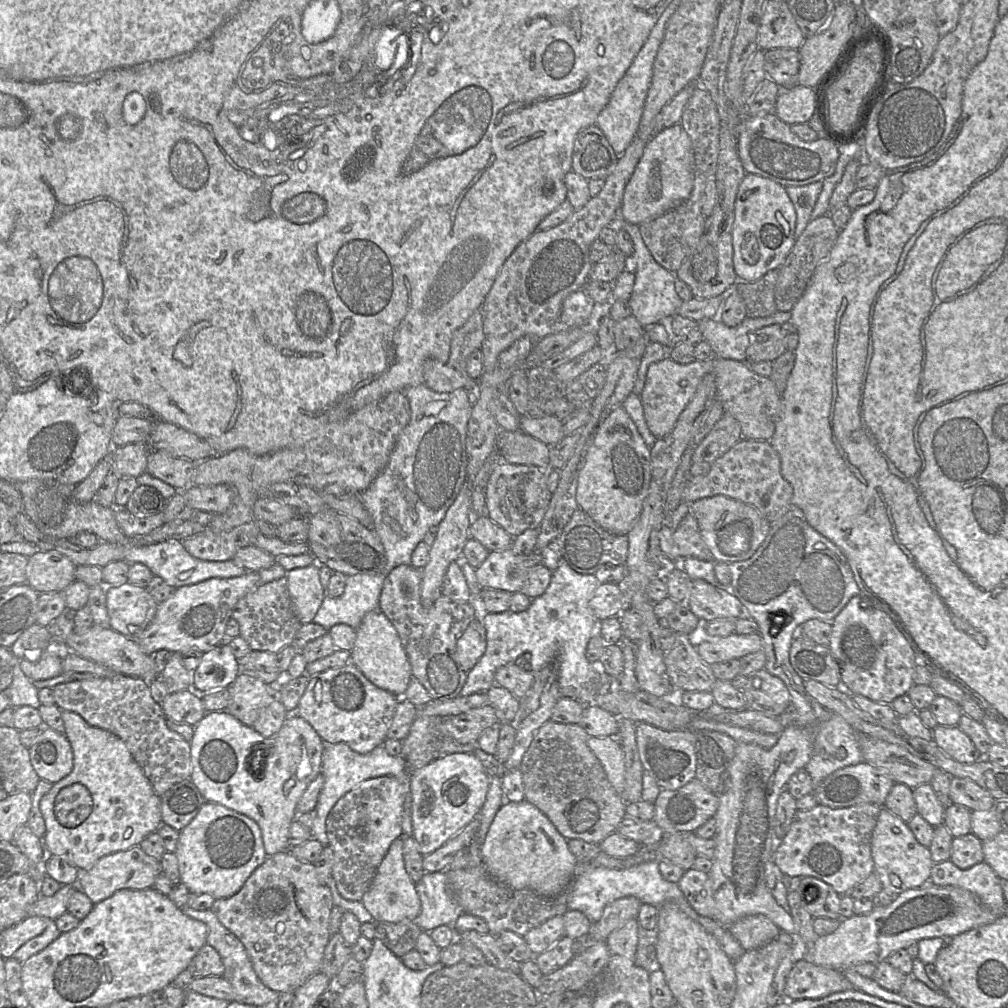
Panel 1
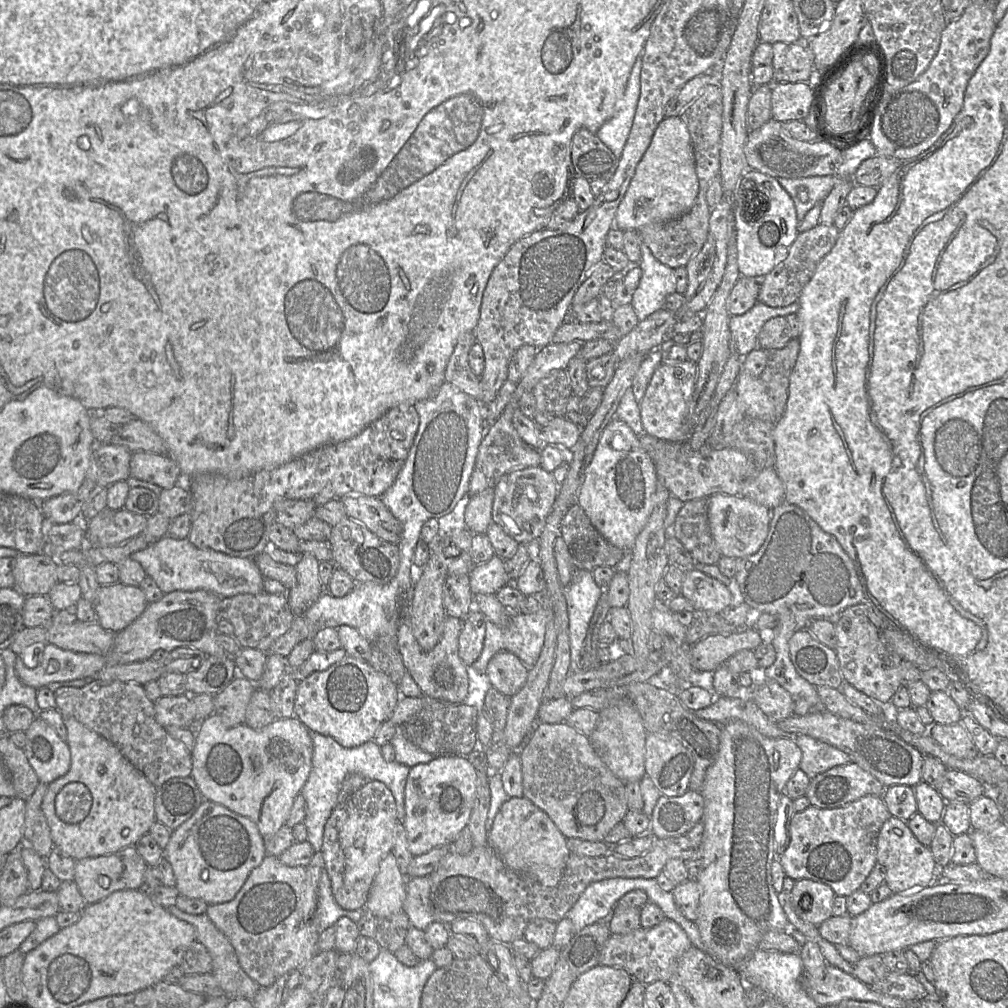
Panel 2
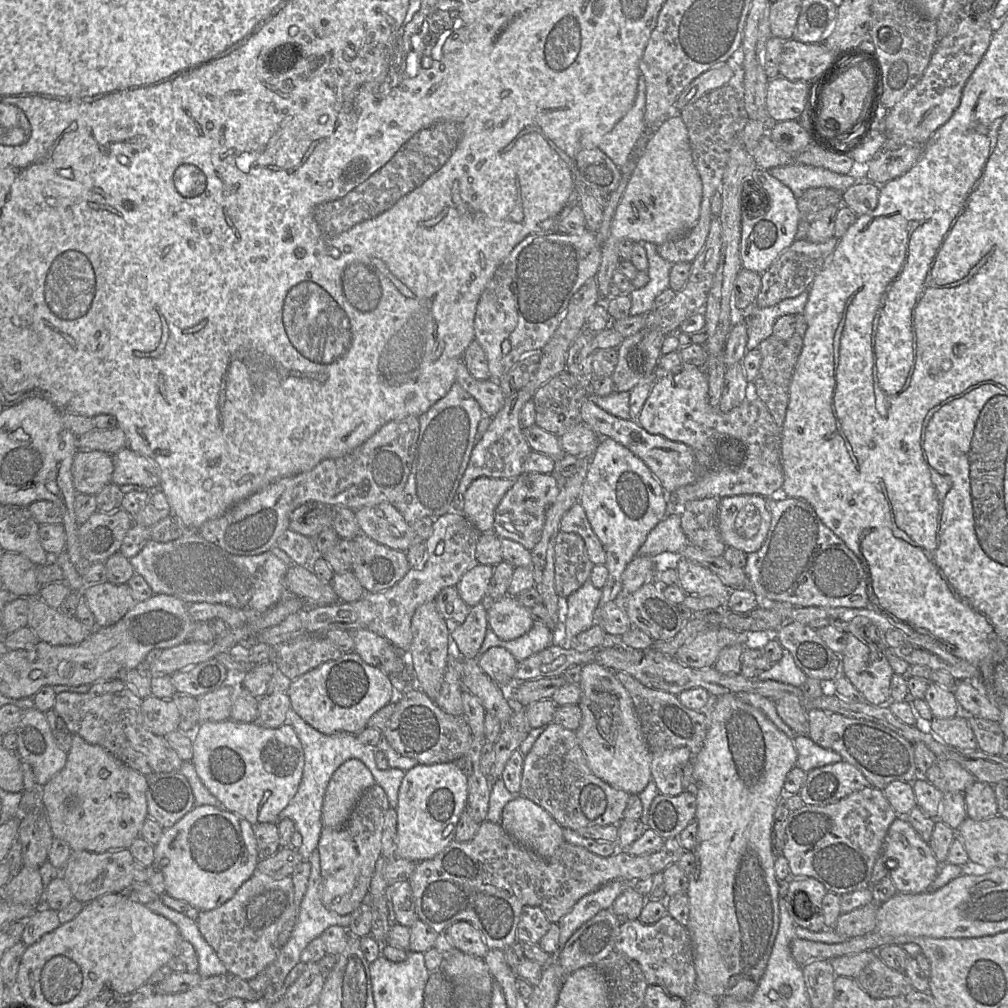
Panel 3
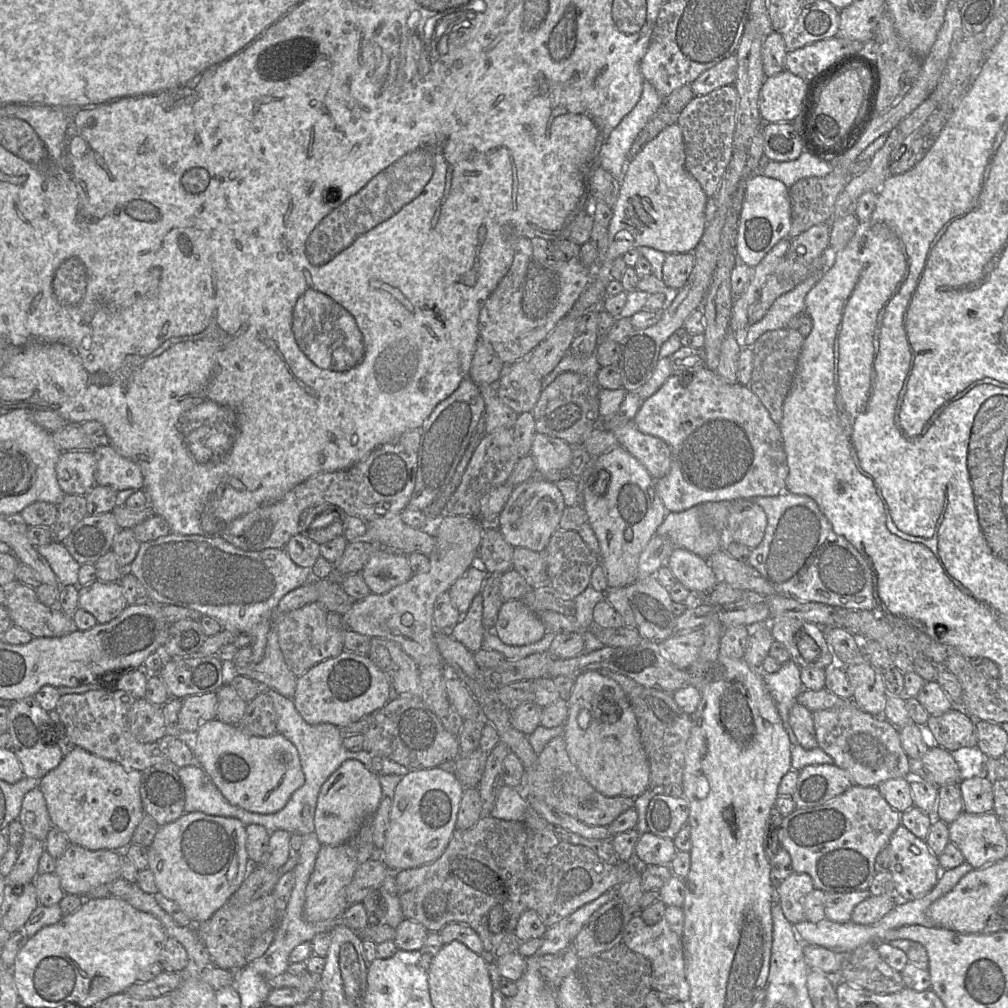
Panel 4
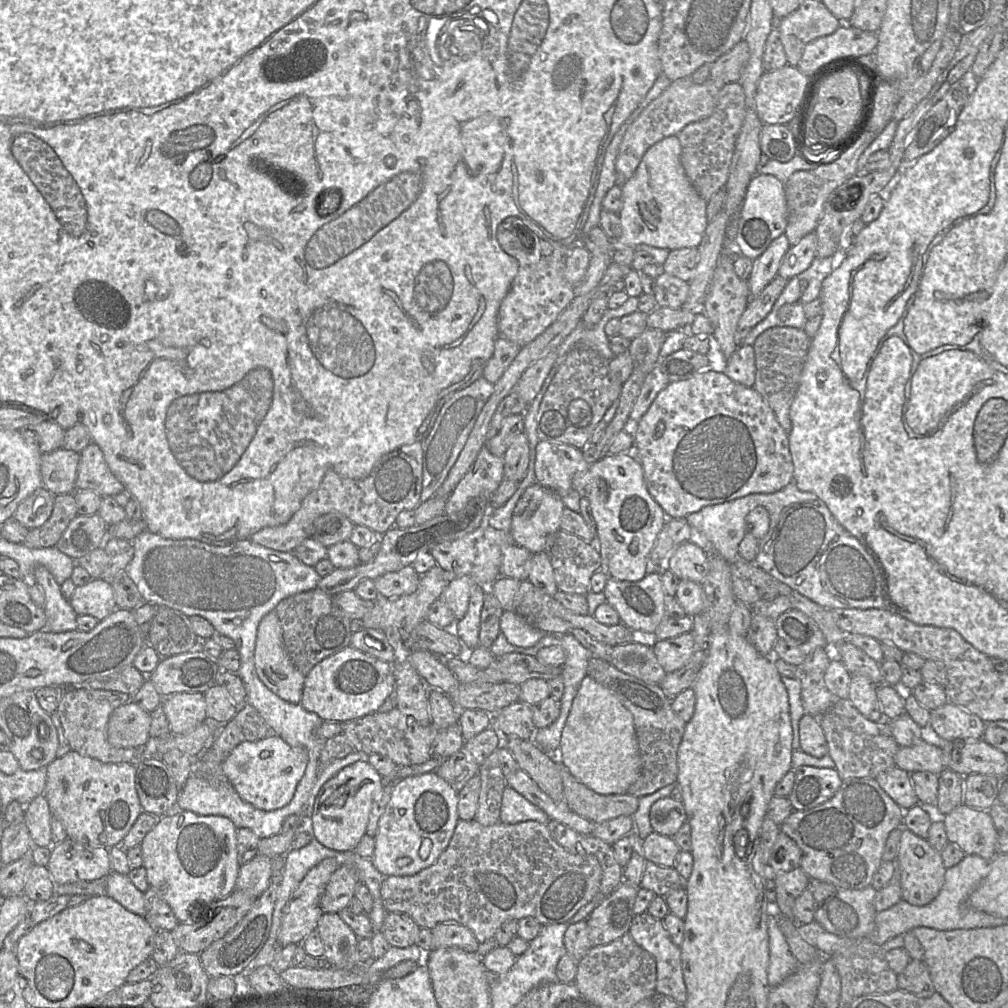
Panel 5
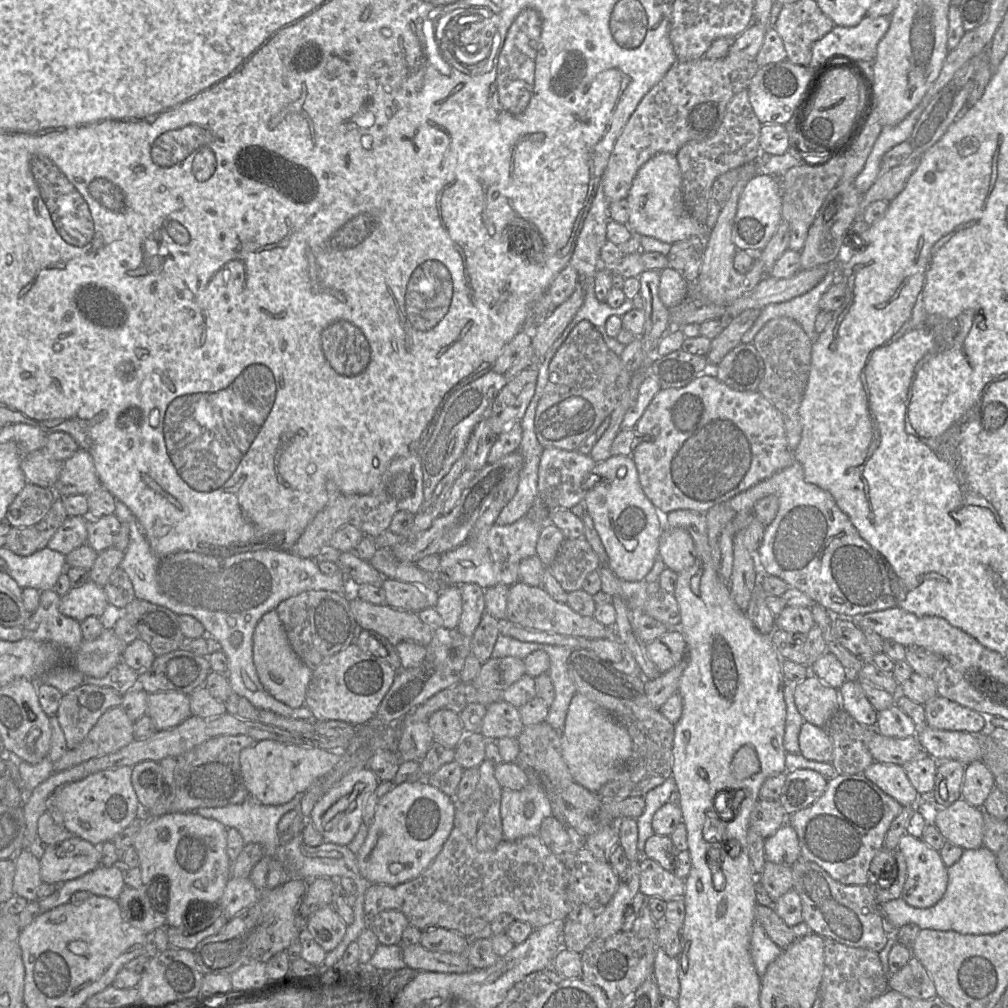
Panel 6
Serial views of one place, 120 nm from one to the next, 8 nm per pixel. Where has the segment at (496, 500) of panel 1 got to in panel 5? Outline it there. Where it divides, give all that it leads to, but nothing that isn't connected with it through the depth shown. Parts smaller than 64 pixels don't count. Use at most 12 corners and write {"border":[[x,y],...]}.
{"border":[[529,486],[512,515],[511,539],[548,551],[565,508],[562,497]]}

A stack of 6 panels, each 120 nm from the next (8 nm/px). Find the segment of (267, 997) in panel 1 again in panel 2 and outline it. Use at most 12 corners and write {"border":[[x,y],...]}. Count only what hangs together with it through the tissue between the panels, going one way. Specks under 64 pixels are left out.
{"border":[[165,908],[195,928],[212,957],[211,973],[229,999],[252,1000],[261,986],[206,913]]}

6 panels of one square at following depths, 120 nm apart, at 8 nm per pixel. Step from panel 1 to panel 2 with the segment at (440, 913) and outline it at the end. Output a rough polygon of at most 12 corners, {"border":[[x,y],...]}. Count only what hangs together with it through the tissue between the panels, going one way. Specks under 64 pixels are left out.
{"border":[[407,878],[402,906],[412,927],[425,931],[435,919],[430,878]]}

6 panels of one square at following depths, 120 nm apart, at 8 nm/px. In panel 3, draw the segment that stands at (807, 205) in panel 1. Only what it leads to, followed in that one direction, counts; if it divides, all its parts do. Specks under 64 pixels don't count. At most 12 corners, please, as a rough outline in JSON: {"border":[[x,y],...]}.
{"border":[[804,164],[768,172],[790,188],[796,199],[809,188],[845,192],[853,174],[838,174]]}

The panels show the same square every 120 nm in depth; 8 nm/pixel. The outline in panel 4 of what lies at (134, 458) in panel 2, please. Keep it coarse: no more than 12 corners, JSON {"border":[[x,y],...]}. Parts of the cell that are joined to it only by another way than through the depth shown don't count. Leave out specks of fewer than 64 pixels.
{"border":[[109,443],[92,450],[96,484],[115,491],[143,489],[137,463]]}

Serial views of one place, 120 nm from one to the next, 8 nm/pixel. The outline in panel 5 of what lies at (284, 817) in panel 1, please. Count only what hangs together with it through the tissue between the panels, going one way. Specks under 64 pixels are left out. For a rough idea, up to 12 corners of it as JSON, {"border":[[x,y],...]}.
{"border":[[281,737],[237,745],[222,770],[242,800],[290,803],[307,763]]}

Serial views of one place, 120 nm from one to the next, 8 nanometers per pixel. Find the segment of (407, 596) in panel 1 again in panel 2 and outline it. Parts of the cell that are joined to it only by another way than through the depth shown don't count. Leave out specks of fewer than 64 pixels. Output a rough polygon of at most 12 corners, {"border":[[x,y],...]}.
{"border":[[410,613],[399,618],[403,664],[426,698],[463,704],[468,667],[458,654],[463,620],[447,615],[425,651]]}

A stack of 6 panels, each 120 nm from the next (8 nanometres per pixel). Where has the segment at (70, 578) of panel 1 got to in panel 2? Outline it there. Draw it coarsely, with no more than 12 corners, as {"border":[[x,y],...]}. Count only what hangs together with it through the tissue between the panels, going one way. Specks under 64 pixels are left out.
{"border":[[49,554],[15,557],[15,588],[26,597],[48,595],[58,583]]}

